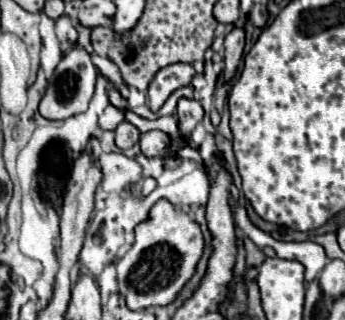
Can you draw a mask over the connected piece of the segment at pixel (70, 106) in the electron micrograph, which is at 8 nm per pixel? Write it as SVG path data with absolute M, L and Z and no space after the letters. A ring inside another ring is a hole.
M73 47L69 53L65 53L65 57L57 65L53 77L49 79L47 93L43 95L43 99L39 103L39 113L45 119L67 119L67 117L73 117L77 113L87 111L87 105L93 97L97 75L99 73L91 61L91 55L81 47Z

